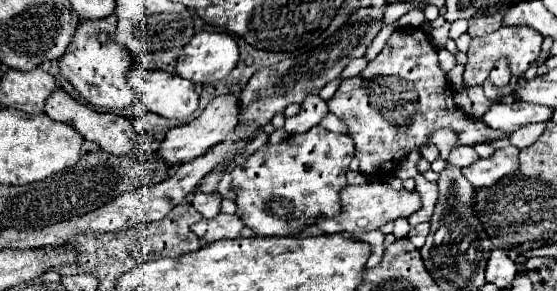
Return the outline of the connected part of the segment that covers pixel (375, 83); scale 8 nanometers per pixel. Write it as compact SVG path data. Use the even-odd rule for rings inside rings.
M398 28L382 48L382 52L368 62L368 66L354 78L342 80L336 94L326 102L328 110L336 114L348 126L348 134L356 144L356 158L360 160L360 172L372 176L376 172L392 172L410 152L420 152L430 144L430 134L440 128L450 128L458 134L458 144L494 144L506 138L506 132L486 126L482 120L470 118L454 102L454 92L446 80L446 72L440 68L438 50L430 44L426 32L420 28Z

